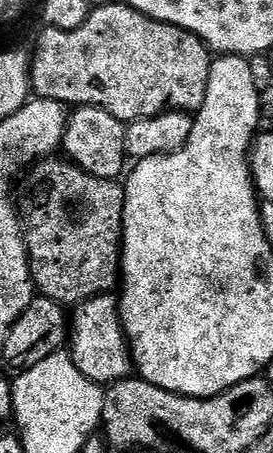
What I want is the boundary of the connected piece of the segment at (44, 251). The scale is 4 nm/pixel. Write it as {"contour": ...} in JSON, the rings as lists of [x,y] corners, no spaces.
{"contour":[[[46,158],[32,165],[28,173],[29,208],[22,207],[19,215],[36,291],[59,305],[76,306],[84,300],[112,293],[122,279],[121,223],[125,190],[117,180],[95,178],[78,164],[65,158],[57,159]]]}

